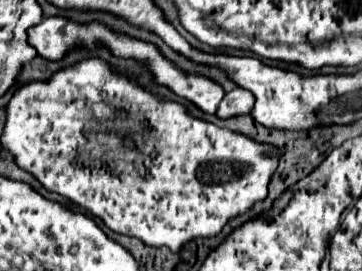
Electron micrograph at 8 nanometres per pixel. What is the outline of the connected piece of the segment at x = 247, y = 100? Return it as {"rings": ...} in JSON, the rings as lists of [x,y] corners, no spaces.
{"rings":[[[235,88],[223,96],[215,116],[231,118],[231,116],[239,116],[239,114],[249,114],[251,108],[253,108],[253,96],[241,88]]]}

